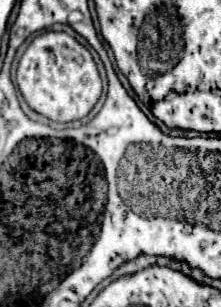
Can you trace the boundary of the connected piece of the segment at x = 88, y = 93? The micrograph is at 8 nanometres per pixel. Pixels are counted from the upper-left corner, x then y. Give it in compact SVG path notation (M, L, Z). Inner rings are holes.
M44 32L30 42L18 64L16 84L34 112L60 124L88 116L102 94L102 79L94 58L66 32Z

